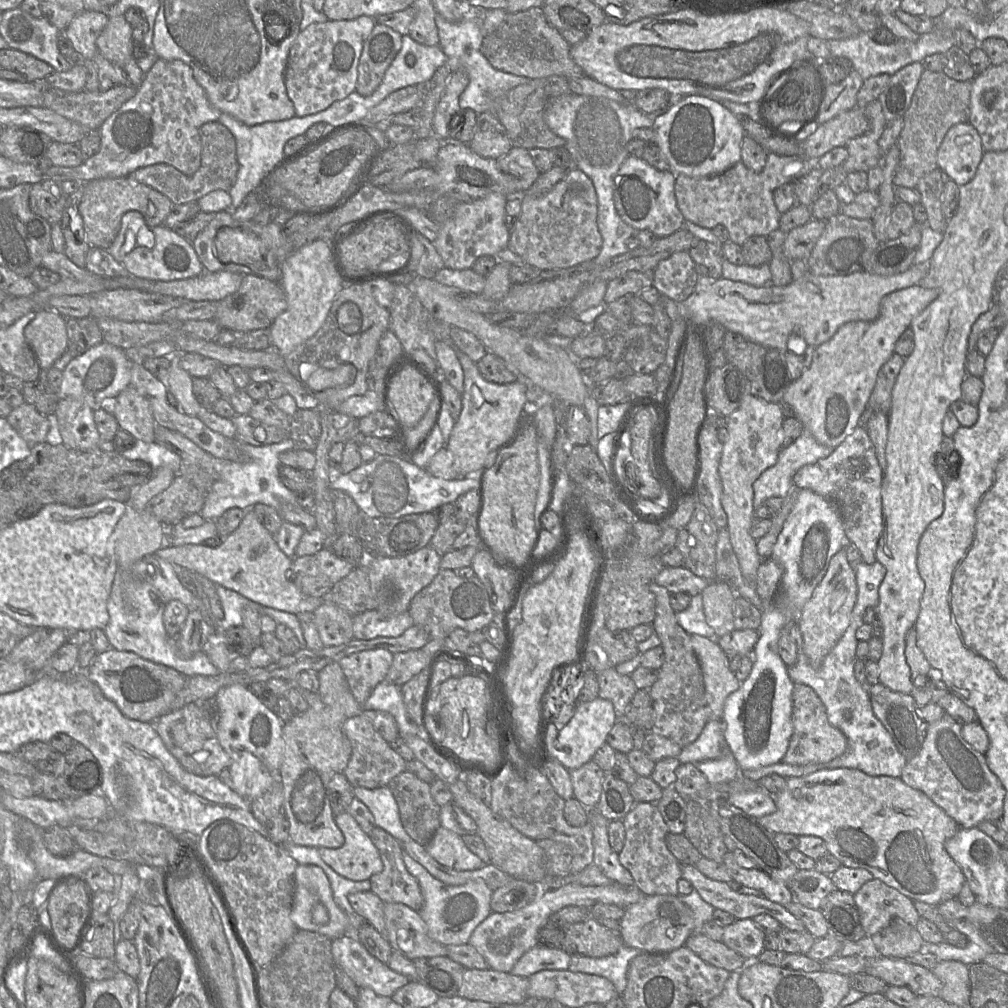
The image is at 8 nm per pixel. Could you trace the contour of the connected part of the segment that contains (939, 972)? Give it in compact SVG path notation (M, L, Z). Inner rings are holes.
M940 961L931 971L941 981L938 995L944 1001L965 1007L970 1002L969 966L959 961Z

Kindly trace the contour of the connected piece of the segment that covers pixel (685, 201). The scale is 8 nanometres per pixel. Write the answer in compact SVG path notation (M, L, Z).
M768 153L765 167L759 173L747 168L742 161L739 161L732 168L718 175L690 177L678 174L675 179L677 205L686 220L700 227L712 229L717 225L724 225L728 229L730 241L742 246L751 236L766 237L772 231L779 229L782 214L775 205L774 191L784 184L793 183L805 176L814 166L815 163L804 156L780 156Z

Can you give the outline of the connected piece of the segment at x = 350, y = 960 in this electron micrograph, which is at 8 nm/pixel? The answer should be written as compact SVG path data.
M345 934L332 940L331 953L335 966L340 967L358 988L369 988L380 996L391 997L395 991L410 982L408 977L391 970L386 964L372 956L354 934Z

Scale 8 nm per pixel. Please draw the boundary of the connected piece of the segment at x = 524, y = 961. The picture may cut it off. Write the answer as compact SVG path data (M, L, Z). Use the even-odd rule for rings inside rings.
M537 944L519 958L510 973L528 978L542 970L567 970L571 961L572 955L568 952Z

